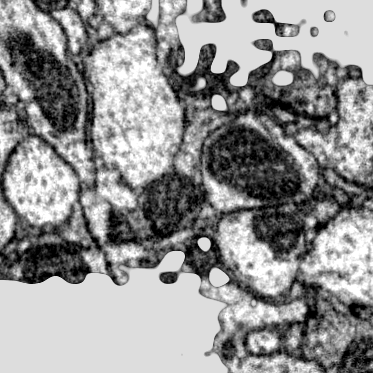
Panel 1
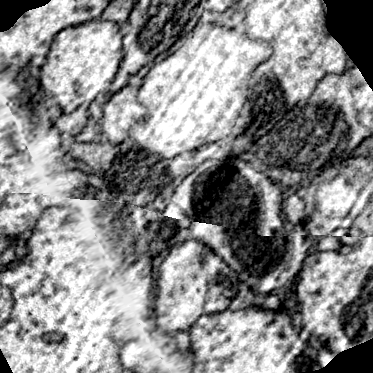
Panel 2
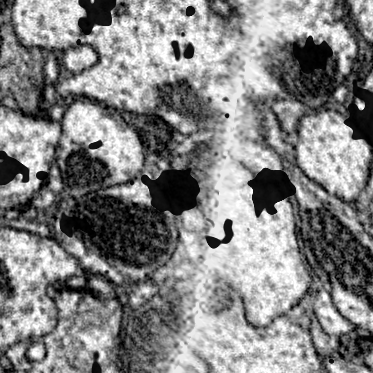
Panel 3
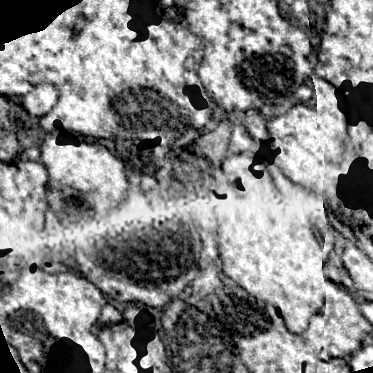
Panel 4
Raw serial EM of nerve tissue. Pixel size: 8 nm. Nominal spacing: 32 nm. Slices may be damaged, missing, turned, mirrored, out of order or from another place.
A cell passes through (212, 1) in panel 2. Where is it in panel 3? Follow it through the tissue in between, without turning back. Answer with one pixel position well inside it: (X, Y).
(334, 324)

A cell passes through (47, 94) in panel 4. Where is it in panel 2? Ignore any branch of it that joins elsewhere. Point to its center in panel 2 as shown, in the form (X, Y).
(142, 356)

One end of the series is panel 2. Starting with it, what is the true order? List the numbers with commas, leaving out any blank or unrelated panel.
2, 4, 3, 1

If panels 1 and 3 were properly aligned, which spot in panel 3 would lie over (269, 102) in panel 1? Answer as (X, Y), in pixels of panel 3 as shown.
(116, 294)

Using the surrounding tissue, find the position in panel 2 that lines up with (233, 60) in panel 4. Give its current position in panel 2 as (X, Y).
(23, 172)

